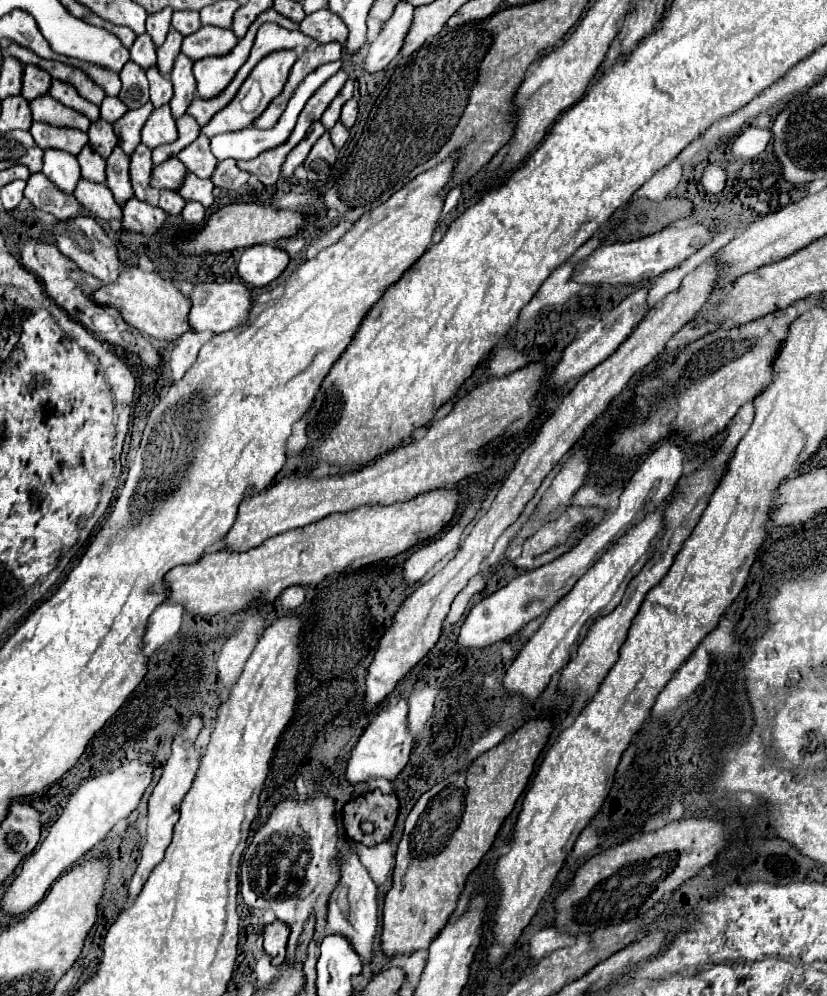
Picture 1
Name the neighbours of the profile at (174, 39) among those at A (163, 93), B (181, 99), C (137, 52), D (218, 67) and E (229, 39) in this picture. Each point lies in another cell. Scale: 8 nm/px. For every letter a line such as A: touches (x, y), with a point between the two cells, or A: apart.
A: touches (160, 71)
B: touches (173, 63)
C: touches (156, 55)
D: apart
E: touches (181, 44)

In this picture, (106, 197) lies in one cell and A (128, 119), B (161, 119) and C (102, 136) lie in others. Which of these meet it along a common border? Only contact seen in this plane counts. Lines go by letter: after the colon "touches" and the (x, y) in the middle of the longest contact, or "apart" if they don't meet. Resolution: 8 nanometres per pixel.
A: apart
B: apart
C: apart

